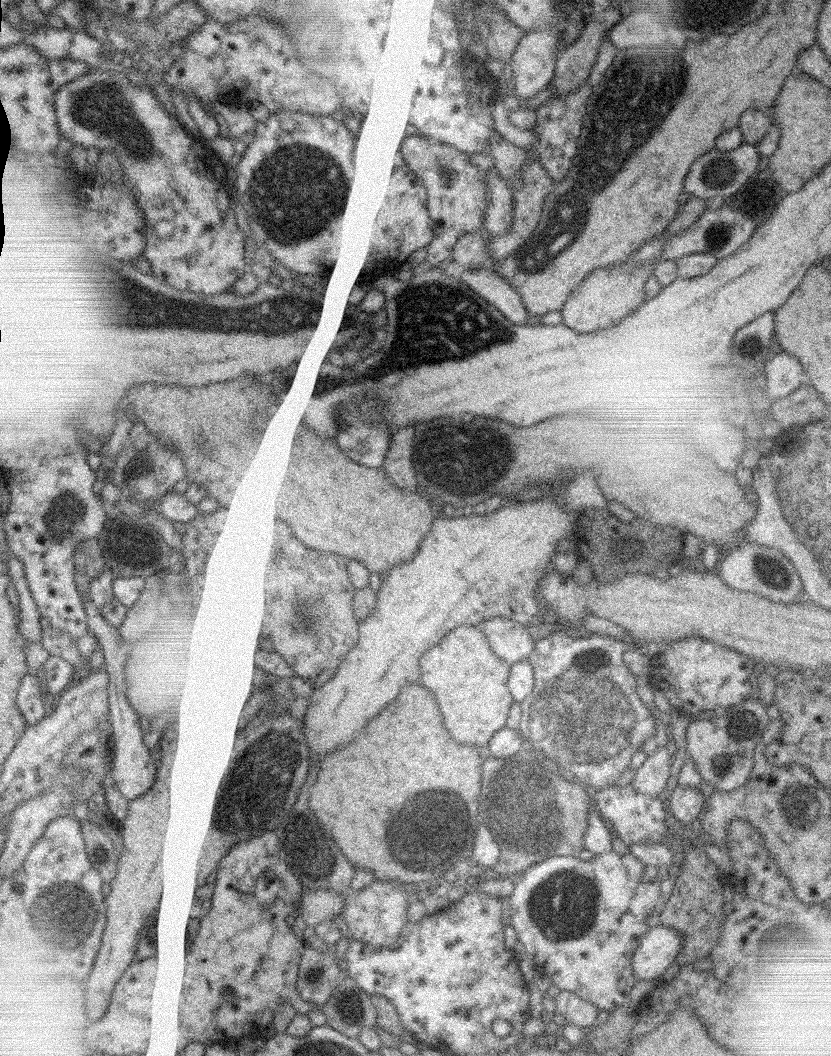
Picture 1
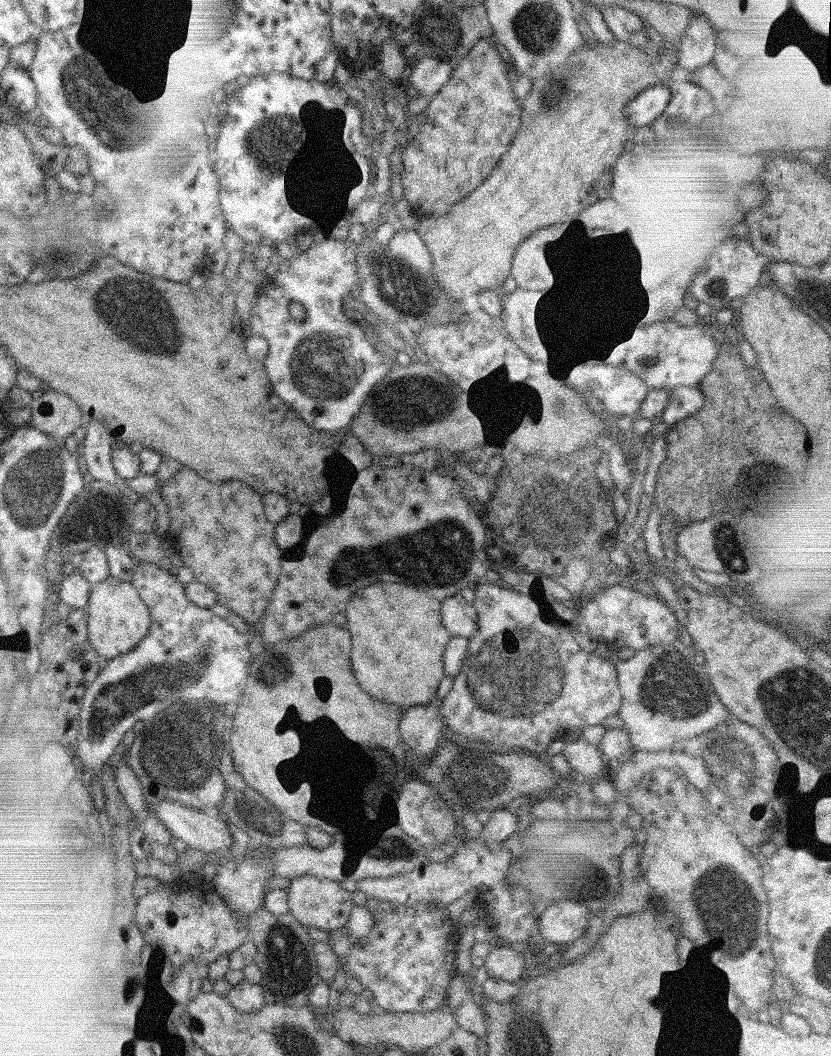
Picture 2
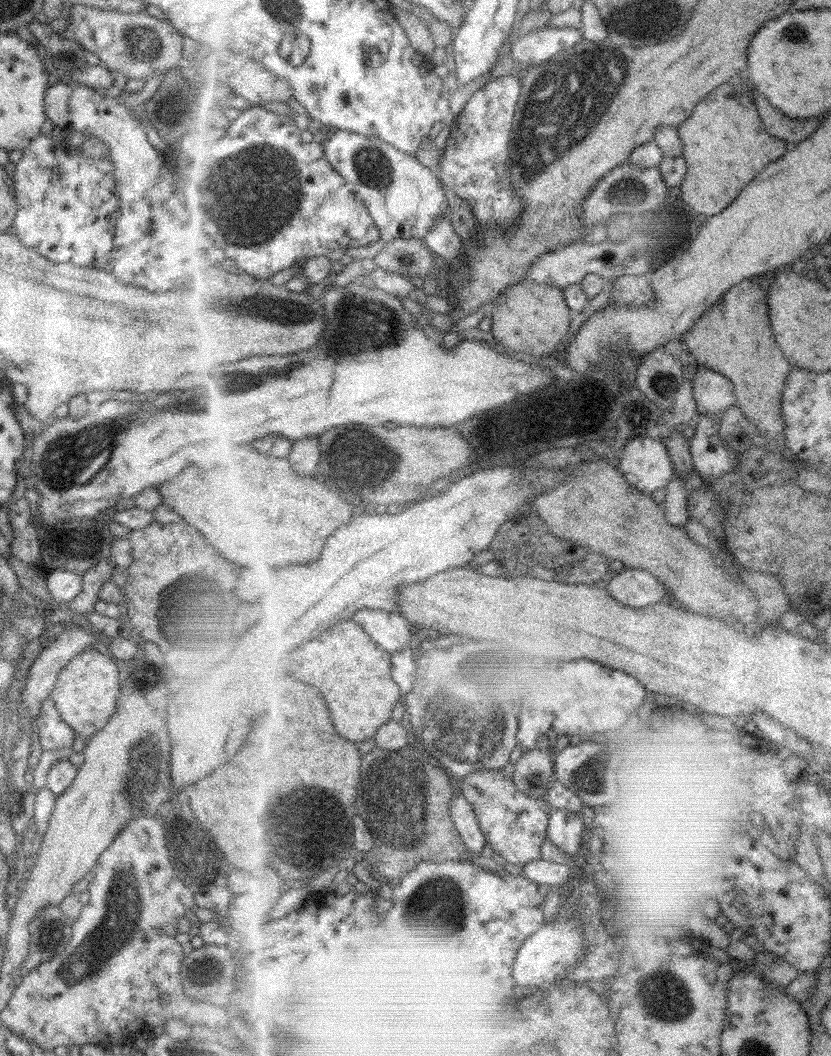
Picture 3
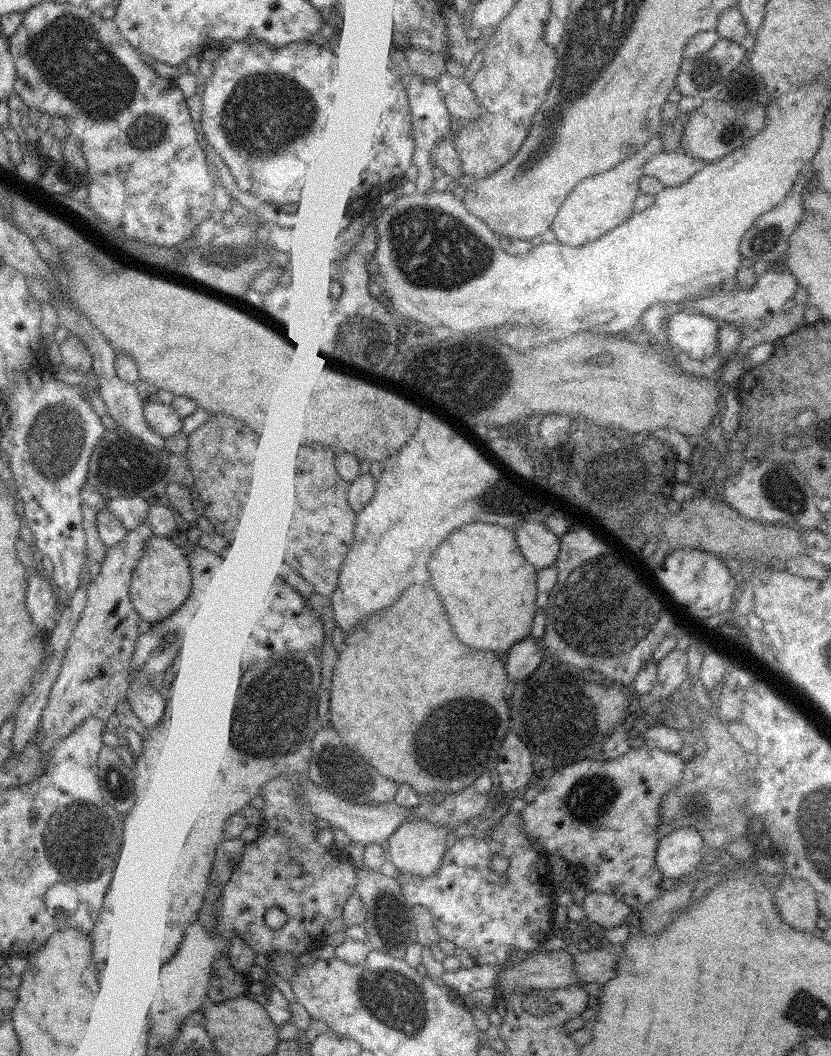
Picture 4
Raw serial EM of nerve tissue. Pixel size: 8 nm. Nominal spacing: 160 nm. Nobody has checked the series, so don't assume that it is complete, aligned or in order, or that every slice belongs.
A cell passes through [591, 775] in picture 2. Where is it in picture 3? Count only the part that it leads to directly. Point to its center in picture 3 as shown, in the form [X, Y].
[533, 772]

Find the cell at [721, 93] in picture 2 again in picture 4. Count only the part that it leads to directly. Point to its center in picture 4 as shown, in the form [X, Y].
[731, 25]

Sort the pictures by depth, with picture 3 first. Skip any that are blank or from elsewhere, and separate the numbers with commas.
3, 1, 4, 2

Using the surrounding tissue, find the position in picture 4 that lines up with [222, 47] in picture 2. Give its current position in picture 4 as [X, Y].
[208, 11]

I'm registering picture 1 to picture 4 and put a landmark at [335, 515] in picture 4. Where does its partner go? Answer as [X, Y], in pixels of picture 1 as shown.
[343, 608]

